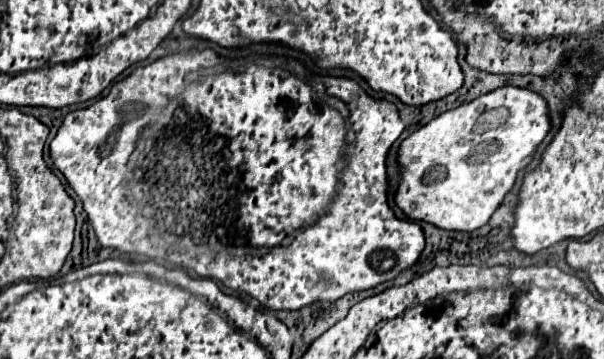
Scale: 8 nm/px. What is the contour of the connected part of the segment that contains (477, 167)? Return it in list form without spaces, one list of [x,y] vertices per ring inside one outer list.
[[[502,86],[454,110],[446,110],[400,144],[402,182],[396,192],[396,204],[412,220],[424,220],[444,230],[472,232],[490,220],[504,196],[514,188],[518,174],[534,160],[538,146],[550,130],[552,118],[548,102],[540,94],[518,86]]]

